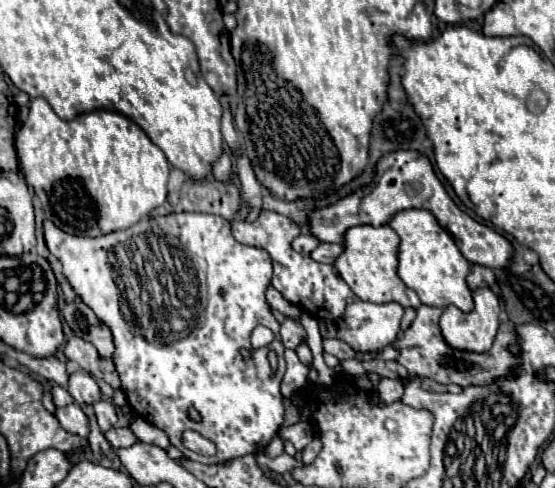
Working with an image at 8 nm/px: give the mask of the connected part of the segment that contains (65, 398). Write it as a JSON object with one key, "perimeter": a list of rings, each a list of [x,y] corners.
{"perimeter":[[[53,386],[53,388],[51,388],[51,394],[53,394],[53,402],[55,402],[57,408],[63,408],[63,406],[75,402],[73,396],[69,394],[69,390],[63,388],[63,386]]]}

